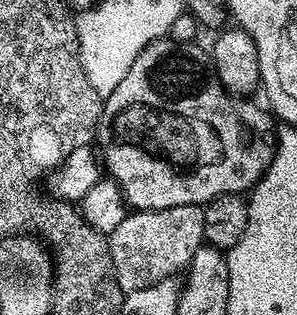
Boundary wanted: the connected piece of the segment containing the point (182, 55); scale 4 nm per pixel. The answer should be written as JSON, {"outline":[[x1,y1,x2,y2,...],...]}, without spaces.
{"outline":[[160,39,158,41,149,41,137,55,137,59,133,59,133,67,129,67,129,72,125,74,125,79,121,79,121,83,117,83,117,87,113,87,113,91,109,94,103,102,103,110,101,111,101,115,99,116,99,127,97,130,97,149,101,154,102,164,105,166,106,172,107,169,109,172,110,180,116,181,119,185,119,190,123,193,123,197,127,200,128,206,132,210,138,211,141,209,164,209,165,207,185,207,186,205,197,205,197,206,205,206,213,199,217,199,217,195,225,195,226,193,241,193,246,194,248,190,258,183,260,177,263,176,263,172,267,170,271,166,271,160,275,157,275,146,277,144,277,121,274,116,262,104,258,105,257,102,251,101,255,99,248,99,243,95,236,95,233,93,227,92,226,89,223,88,222,85,219,84,218,80,214,76,209,75,209,65,206,60,202,61,201,58,198,57,199,49,198,44,190,43,190,44,174,44,170,40]]}

